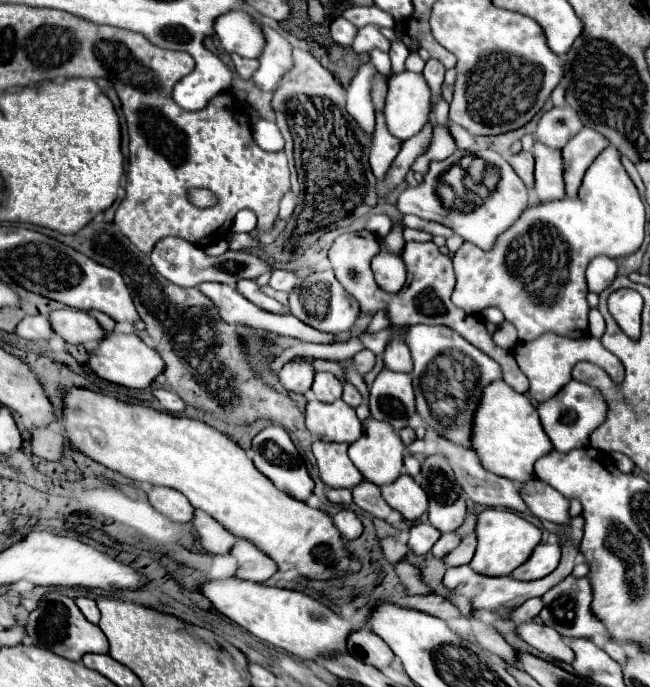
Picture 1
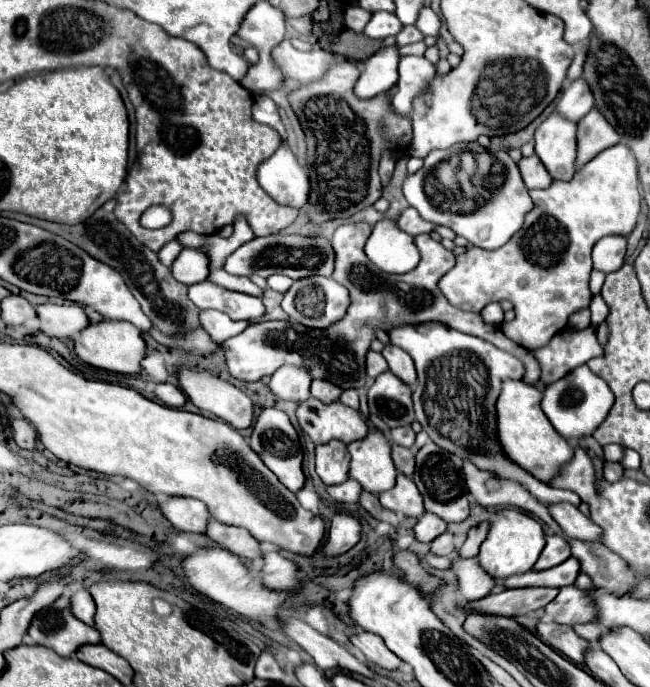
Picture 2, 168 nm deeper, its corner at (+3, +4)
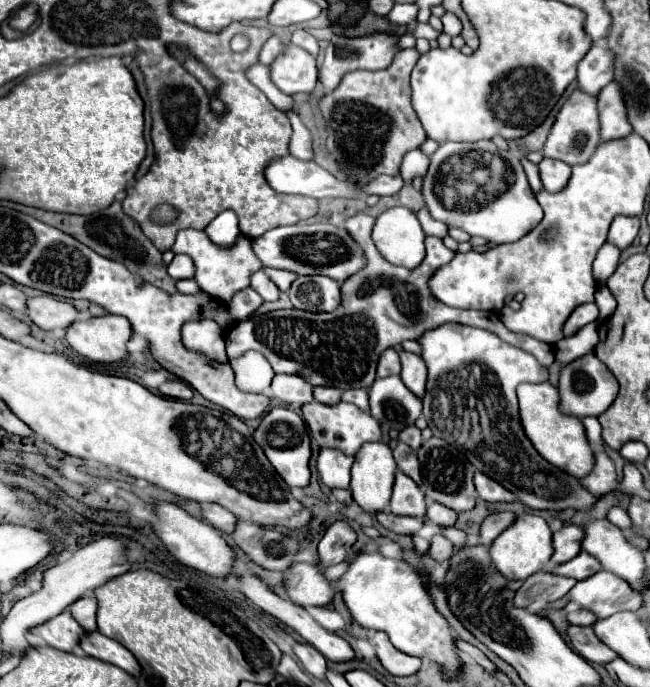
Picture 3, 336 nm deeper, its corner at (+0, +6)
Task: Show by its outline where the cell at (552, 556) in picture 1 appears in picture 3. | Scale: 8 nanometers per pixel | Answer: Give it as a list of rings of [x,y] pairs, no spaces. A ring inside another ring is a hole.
[[[564,525],[560,531],[552,535],[552,545],[554,545],[554,555],[552,555],[552,565],[566,563],[574,559],[580,553],[580,541],[582,541],[582,529],[576,525]]]

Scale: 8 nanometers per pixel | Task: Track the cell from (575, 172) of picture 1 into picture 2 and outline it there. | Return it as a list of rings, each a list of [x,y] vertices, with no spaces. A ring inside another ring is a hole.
[[[591,109],[585,119],[579,121],[577,131],[579,147],[577,147],[577,169],[583,167],[587,161],[591,161],[597,153],[601,153],[607,147],[613,147],[619,143],[621,135],[609,125],[609,121],[603,117],[599,109]]]

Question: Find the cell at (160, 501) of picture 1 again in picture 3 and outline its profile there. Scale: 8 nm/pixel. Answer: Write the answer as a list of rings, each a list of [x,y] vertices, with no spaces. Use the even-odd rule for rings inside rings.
[[[206,503],[202,505],[202,519],[208,521],[212,527],[220,529],[222,533],[232,533],[234,531],[234,523],[238,521],[228,509],[216,505],[216,503]]]

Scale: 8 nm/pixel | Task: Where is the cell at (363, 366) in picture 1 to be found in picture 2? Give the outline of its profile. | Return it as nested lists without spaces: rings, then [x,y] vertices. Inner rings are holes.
[[[369,351],[369,353],[367,353],[367,375],[369,375],[371,379],[375,379],[377,375],[381,375],[381,373],[385,373],[385,371],[389,371],[389,365],[387,365],[385,357],[383,357],[381,353]]]

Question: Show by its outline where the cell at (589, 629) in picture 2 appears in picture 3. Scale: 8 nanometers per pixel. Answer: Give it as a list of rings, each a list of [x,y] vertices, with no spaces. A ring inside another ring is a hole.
[[[578,609],[578,611],[568,613],[568,621],[572,625],[588,625],[588,627],[592,627],[596,623],[596,615],[586,611],[586,609]]]

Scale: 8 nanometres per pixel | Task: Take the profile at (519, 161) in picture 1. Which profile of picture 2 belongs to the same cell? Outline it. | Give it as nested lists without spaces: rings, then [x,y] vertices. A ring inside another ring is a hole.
[[[537,155],[523,157],[519,163],[519,171],[527,189],[545,189],[553,183],[553,177],[549,175],[549,171],[545,169],[545,165]]]

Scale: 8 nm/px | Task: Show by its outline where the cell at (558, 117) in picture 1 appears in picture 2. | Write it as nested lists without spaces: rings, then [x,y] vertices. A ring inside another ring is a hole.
[[[579,77],[567,83],[567,87],[563,89],[561,99],[557,101],[557,111],[561,111],[561,115],[565,115],[567,119],[579,121],[589,113],[589,109],[593,109],[593,105],[595,99],[589,85],[583,77]]]

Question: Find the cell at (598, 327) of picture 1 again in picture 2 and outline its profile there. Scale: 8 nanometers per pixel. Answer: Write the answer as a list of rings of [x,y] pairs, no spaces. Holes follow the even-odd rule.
[[[595,295],[593,299],[591,299],[591,325],[593,327],[597,327],[599,323],[603,323],[605,321],[605,317],[607,317],[607,313],[609,313],[609,307],[607,307],[607,303],[603,301],[603,297],[601,295]]]

